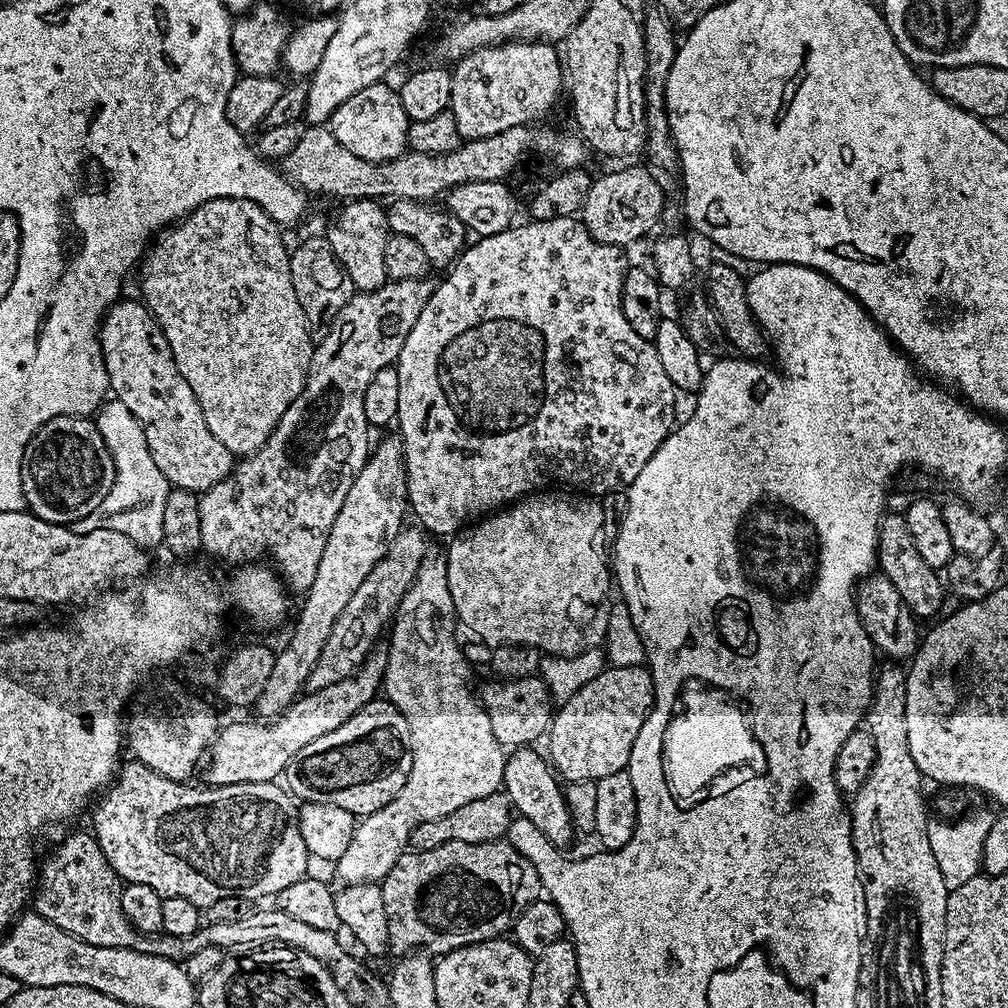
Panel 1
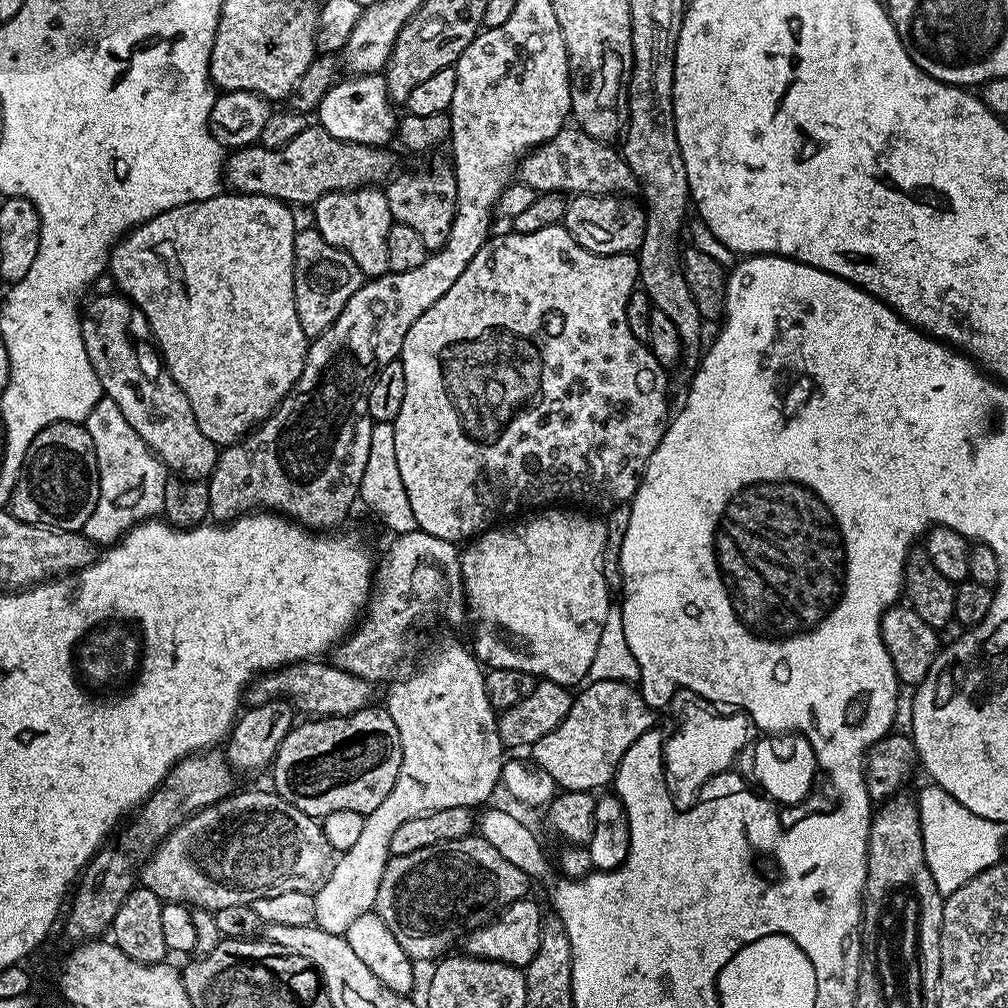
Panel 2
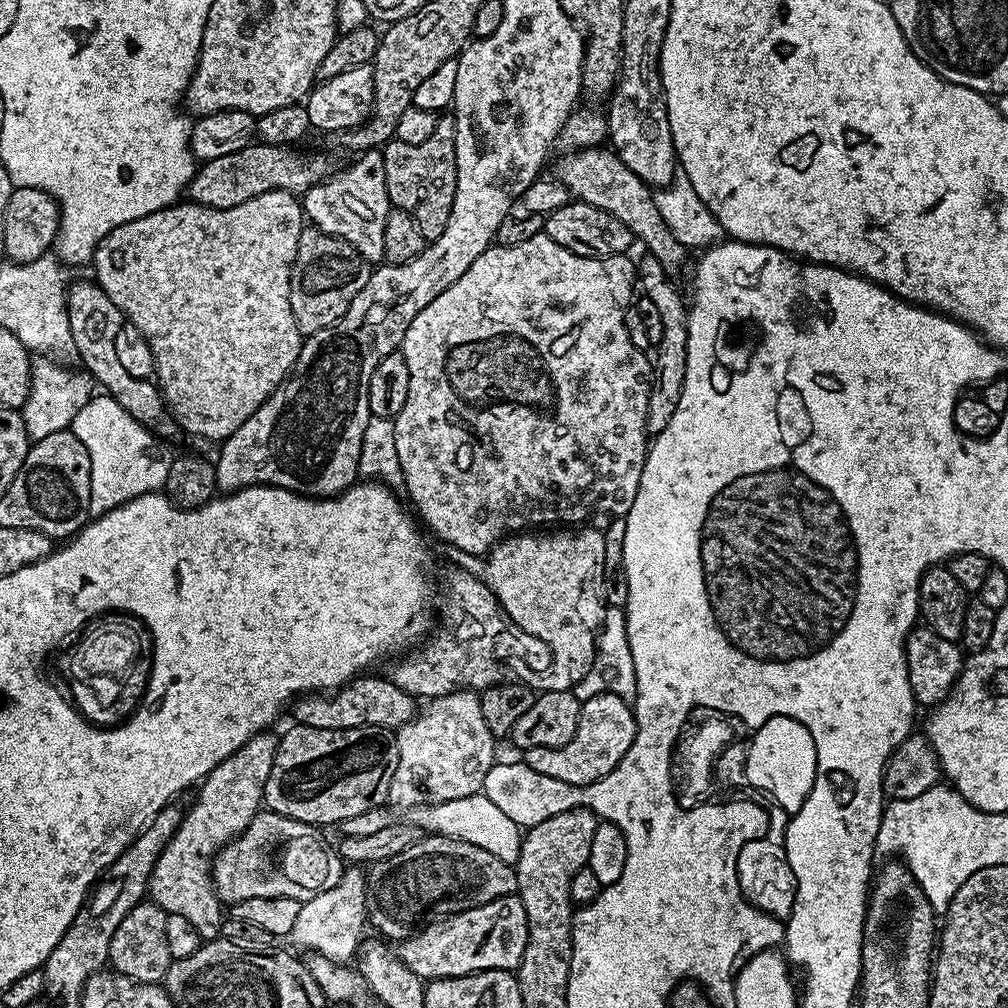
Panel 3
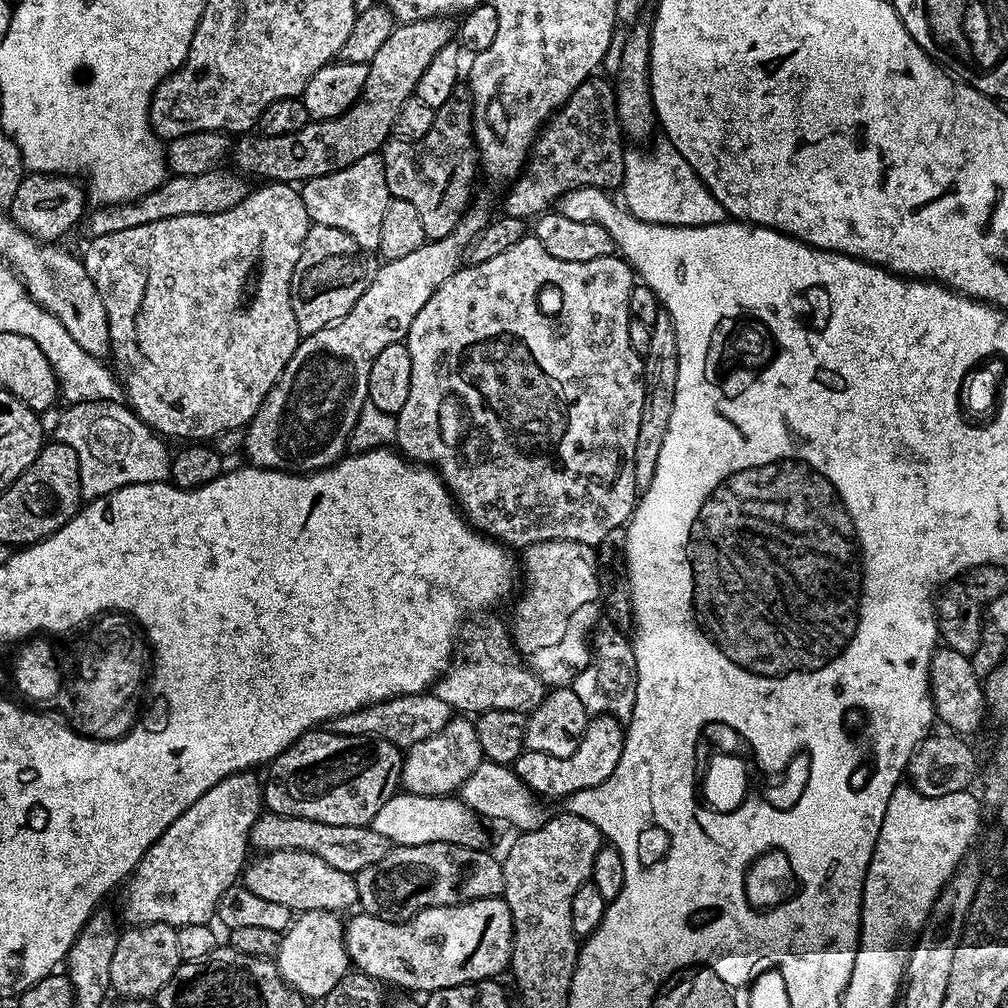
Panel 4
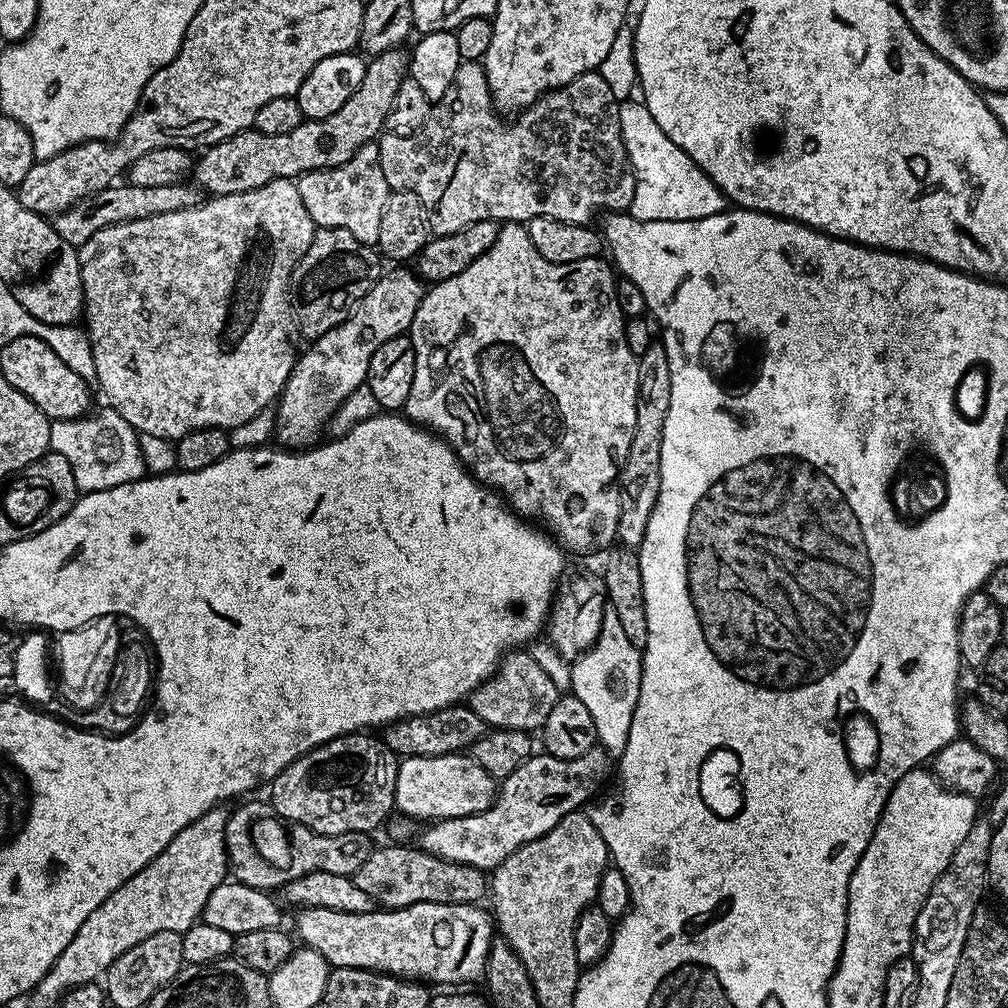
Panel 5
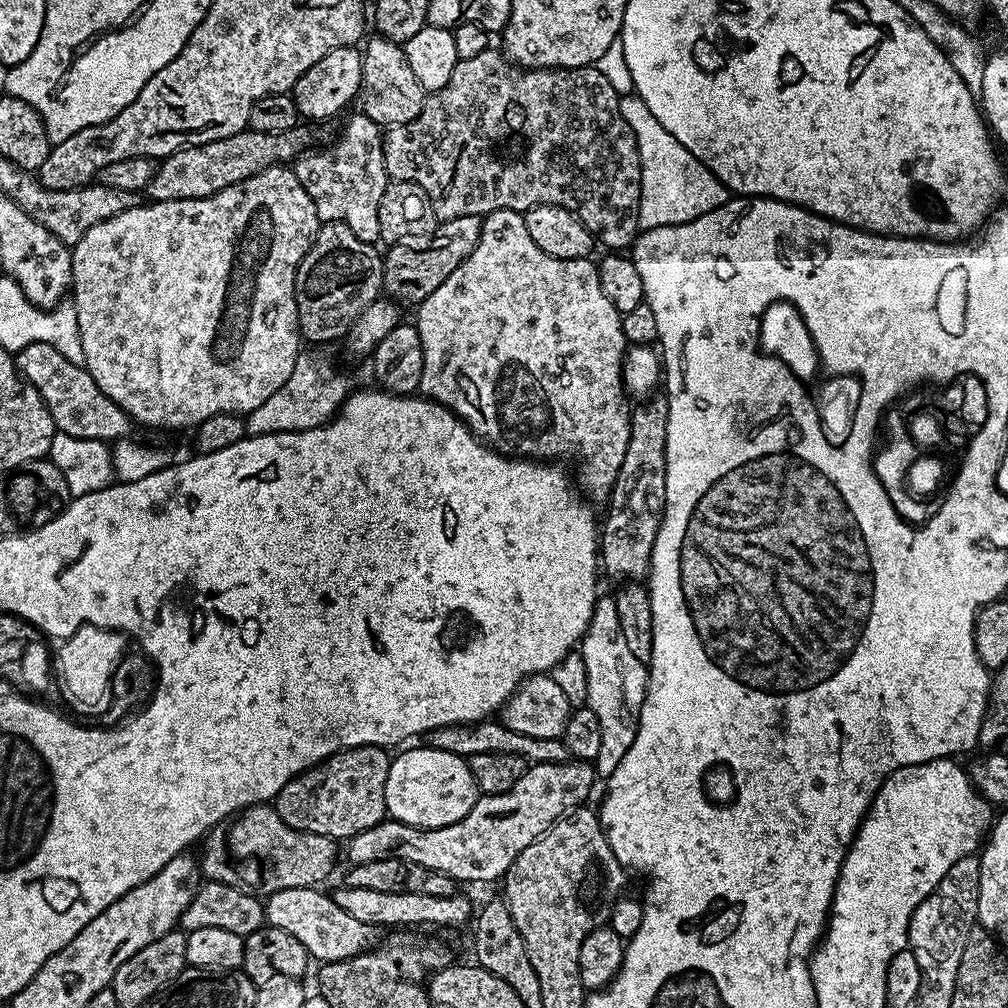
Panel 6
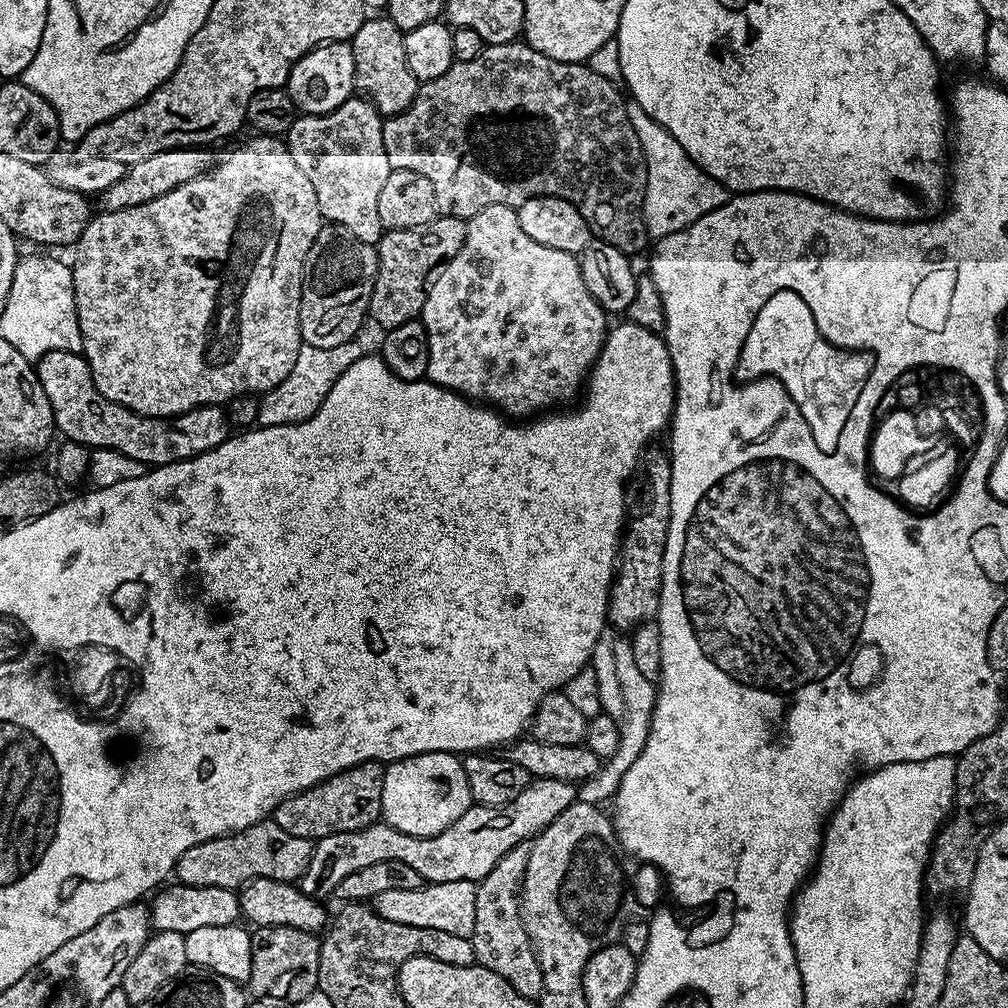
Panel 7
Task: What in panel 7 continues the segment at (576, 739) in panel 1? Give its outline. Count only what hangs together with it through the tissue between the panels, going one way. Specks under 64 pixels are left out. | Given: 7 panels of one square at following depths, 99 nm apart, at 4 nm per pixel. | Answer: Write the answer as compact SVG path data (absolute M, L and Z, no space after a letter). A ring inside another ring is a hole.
M533 779L527 788L514 798L514 802L504 804L500 808L488 808L485 804L476 804L468 808L462 818L458 818L446 830L442 830L436 836L411 836L402 834L402 830L394 830L394 826L377 822L362 830L353 832L339 832L323 836L312 845L312 858L310 866L306 868L299 878L298 887L308 896L323 901L324 896L331 897L336 891L338 882L346 878L346 874L354 874L354 870L362 870L365 866L371 866L373 862L406 862L406 866L418 870L422 878L429 884L441 884L442 882L458 882L459 880L474 880L479 882L498 866L498 860L510 851L514 846L531 841L533 837L544 831L566 810L571 804L577 803L577 785L570 782L558 782L557 780Z

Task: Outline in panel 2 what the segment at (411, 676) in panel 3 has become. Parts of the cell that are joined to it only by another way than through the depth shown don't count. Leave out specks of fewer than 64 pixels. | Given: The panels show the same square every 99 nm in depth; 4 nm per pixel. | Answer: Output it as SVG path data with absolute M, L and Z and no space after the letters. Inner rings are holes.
M419 530L393 535L391 540L392 545L384 552L384 561L381 564L379 561L375 569L374 587L371 596L368 597L366 611L352 631L336 645L331 653L333 656L330 656L331 663L338 670L365 679L373 686L380 686L383 680L391 681L397 675L396 667L403 662L404 651L408 648L408 635L423 616L445 616L452 624L458 623L463 616L466 616L464 583L460 569L461 549L451 540L434 538L434 534L426 534Z

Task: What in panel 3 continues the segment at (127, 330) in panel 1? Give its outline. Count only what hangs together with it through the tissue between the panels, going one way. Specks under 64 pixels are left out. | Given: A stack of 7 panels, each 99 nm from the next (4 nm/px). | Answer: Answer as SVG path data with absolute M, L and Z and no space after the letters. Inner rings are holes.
M73 283L68 290L68 314L79 363L85 364L83 367L87 375L91 376L99 387L101 384L104 387L101 389L107 395L116 399L122 409L128 411L147 429L173 427L173 417L159 387L151 379L139 380L138 377L132 376L131 370L124 365L124 360L120 357L120 327L126 324L126 317L118 310L118 306L114 306L114 302L110 302L99 284Z

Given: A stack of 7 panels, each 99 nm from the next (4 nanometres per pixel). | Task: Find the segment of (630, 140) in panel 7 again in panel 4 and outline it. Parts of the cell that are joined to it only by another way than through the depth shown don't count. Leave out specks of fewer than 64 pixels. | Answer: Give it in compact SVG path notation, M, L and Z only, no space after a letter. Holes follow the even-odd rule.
M596 79L583 80L578 86L578 90L574 90L574 94L570 94L566 103L540 129L539 136L532 143L528 161L521 168L519 176L511 181L509 188L512 189L509 190L508 197L504 200L503 208L507 215L535 218L549 211L560 197L575 188L613 190L612 188L619 189L623 185L626 144L622 139L620 121L616 119L616 93L609 81L607 84L604 80ZM453 94L441 108L436 109L434 126L430 126L429 132L422 134L422 138L392 138L382 149L389 197L410 202L418 209L422 230L429 241L446 238L446 234L450 234L454 226L458 226L458 222L473 203L472 183L476 180L476 172L478 176L478 153L472 138L472 102L471 99L461 96Z

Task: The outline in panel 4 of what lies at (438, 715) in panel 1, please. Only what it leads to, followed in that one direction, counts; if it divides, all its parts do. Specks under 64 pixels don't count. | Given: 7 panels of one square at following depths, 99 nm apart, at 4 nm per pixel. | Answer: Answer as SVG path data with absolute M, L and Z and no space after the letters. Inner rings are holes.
M468 718L451 719L438 734L407 749L403 757L400 782L403 791L412 792L415 796L447 797L455 793L466 782L466 778L470 778L470 774L478 770L480 764L485 763L482 746L478 746L476 725ZM310 910L299 913L280 937L280 948L274 957L276 969L293 991L309 1001L323 1001L324 996L330 994L330 990L334 990L334 986L338 986L341 978L350 971L344 926L345 921L335 912Z

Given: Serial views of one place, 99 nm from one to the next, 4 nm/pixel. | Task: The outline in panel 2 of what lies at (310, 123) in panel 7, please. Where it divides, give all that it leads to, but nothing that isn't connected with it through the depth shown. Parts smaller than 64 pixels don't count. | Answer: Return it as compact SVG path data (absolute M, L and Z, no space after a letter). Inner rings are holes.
M376 186L355 188L349 192L328 192L318 198L314 205L314 227L316 231L330 242L330 246L338 246L338 250L346 250L354 262L358 262L358 270L366 278L386 276L389 273L386 262L386 234L390 234L390 226L394 223L388 205L387 191Z

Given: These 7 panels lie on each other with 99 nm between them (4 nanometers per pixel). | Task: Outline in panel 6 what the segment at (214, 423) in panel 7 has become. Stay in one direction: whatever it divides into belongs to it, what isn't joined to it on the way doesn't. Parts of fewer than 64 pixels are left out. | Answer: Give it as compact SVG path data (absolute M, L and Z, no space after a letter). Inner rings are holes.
M34 342L21 348L15 353L14 359L20 375L36 387L38 394L42 394L56 423L57 432L65 432L74 438L105 442L115 442L133 435L133 421L113 400L106 398L102 390L98 390L98 382L90 378L83 364L70 362L46 342Z

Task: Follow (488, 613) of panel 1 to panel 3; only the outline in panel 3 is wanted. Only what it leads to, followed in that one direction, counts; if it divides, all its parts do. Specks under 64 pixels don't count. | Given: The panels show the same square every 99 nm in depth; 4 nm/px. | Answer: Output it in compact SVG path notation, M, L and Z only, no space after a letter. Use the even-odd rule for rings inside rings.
M580 526L575 530L552 530L549 536L536 536L535 531L513 534L492 547L483 561L482 579L488 589L498 598L507 619L520 627L527 637L548 644L553 652L552 668L562 679L561 687L571 689L590 670L596 657L597 629L592 629L606 612L604 603L604 559L606 542L603 531L591 526Z

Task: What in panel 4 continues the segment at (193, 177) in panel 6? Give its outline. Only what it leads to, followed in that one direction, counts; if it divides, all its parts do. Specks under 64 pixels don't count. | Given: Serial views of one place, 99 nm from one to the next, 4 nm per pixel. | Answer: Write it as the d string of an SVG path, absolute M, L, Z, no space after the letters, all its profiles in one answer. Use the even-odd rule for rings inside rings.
M447 17L397 25L378 49L378 54L374 54L367 64L366 86L362 86L362 94L352 103L350 110L334 118L312 120L294 134L241 135L230 152L235 171L248 178L257 176L260 182L303 182L342 170L358 162L358 158L377 155L392 136L398 110L416 95L418 78L422 78L434 54L451 43L453 36L454 26Z

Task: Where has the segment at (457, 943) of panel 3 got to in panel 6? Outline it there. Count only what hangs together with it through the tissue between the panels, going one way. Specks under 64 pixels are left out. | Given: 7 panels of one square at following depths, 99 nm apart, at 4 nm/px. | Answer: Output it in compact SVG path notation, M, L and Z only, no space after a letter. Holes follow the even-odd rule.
M315 887L272 892L263 901L265 921L271 927L286 930L286 934L298 938L313 961L325 964L367 952L377 943L378 930L374 926L366 926L366 922L350 918L335 898L320 891L324 890Z

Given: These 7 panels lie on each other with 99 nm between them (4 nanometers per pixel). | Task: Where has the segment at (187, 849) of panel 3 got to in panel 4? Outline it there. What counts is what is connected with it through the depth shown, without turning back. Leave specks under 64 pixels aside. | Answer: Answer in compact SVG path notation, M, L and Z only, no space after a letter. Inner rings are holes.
M252 770L235 772L210 786L194 806L178 814L167 830L144 851L143 860L132 871L126 884L128 897L124 900L124 916L129 925L169 924L178 929L191 924L206 924L215 917L222 894L241 879L249 859L252 827L262 815L262 780L256 775Z

